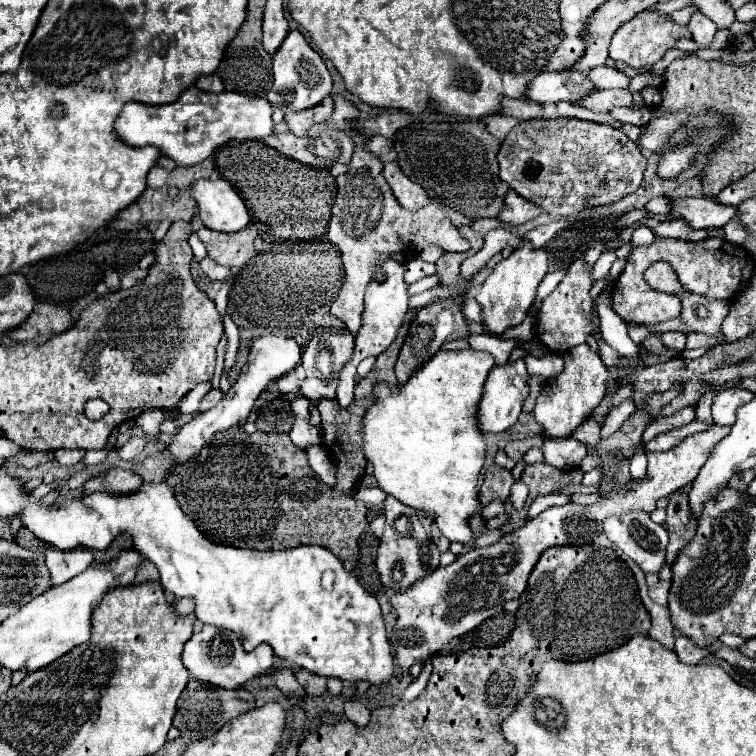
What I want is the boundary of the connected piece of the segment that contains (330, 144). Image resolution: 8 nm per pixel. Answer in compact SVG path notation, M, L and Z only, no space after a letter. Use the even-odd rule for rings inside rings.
M329 122L309 128L305 136L283 132L271 134L261 142L285 154L287 158L317 168L331 168L335 162L349 164L355 150L355 142L351 140L351 136Z

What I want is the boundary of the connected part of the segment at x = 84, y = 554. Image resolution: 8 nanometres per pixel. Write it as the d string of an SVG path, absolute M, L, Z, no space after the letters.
M49 546L45 550L47 556L47 568L51 574L53 586L63 584L71 580L73 576L87 570L87 566L93 564L93 554L89 548L73 548L73 550L59 550Z

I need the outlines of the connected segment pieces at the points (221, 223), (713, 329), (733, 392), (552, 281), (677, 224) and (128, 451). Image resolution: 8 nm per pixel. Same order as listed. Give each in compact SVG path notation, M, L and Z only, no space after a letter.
M223 178L197 180L191 186L191 198L197 202L199 218L211 230L237 232L251 220L243 200Z
M683 290L681 302L683 302L683 310L677 318L667 320L667 322L659 322L659 324L651 324L647 328L651 332L677 330L683 334L703 332L713 338L725 336L721 332L721 324L729 312L729 304L731 304L729 300L713 300L713 298L705 298L705 296Z
M723 388L713 398L713 422L719 426L731 426L735 422L735 410L751 400L755 394L743 388Z
M559 270L559 272L551 272L551 274L547 274L547 276L543 278L543 282L539 284L539 288L537 288L537 302L541 302L543 298L547 298L547 296L557 288L557 284L561 282L563 276L565 276L565 270Z
M643 218L635 226L647 226L659 236L669 236L669 238L681 238L681 240L691 240L691 228L685 226L683 220L657 220L657 218Z
M131 436L127 440L127 444L123 448L119 448L119 456L123 460L135 460L147 446L147 438L137 438L137 436Z

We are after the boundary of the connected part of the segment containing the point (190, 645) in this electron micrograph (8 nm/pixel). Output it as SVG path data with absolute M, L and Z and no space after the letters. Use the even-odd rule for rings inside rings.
M203 624L193 636L187 640L183 650L183 664L189 670L191 678L207 684L215 684L221 688L243 688L249 680L267 674L275 662L273 662L273 648L269 644L259 644L253 652L245 652L241 642L237 640L235 632L231 630L219 630L215 626Z

